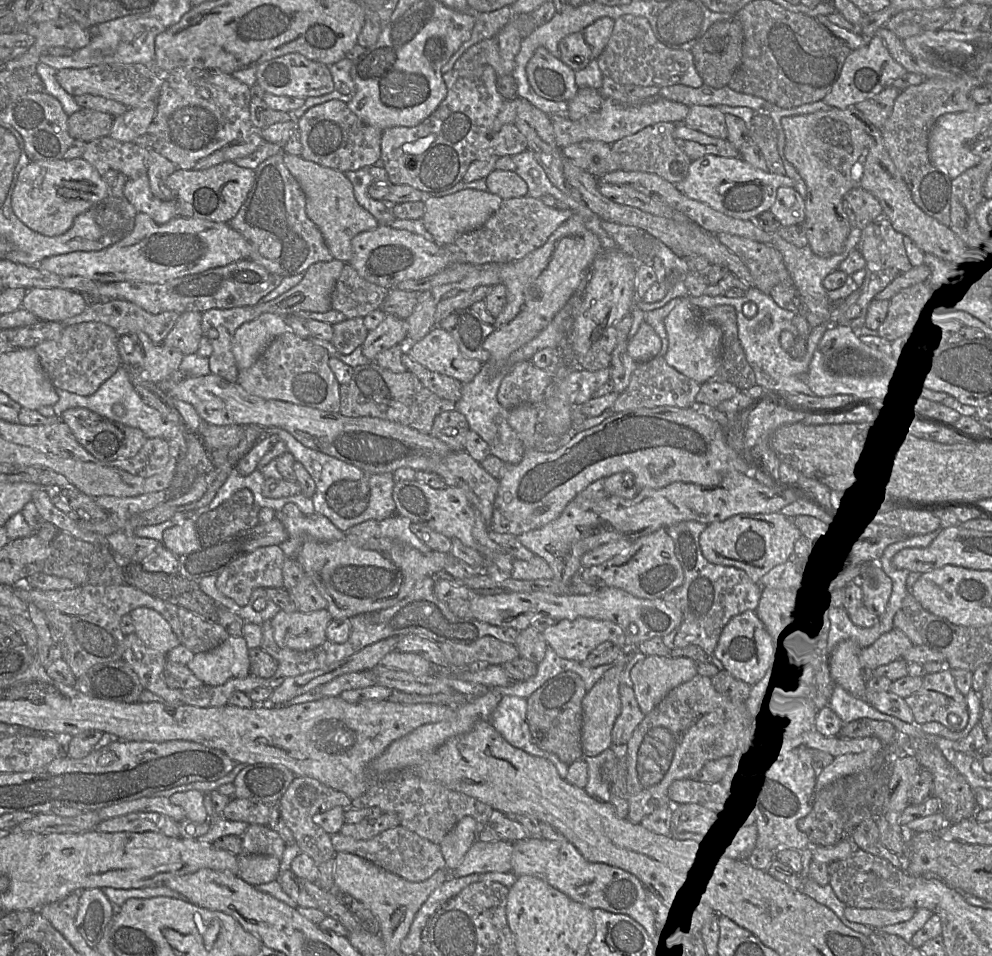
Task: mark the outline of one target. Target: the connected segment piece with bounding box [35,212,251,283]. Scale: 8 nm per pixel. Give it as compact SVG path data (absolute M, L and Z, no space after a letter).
M138 212L134 229L121 241L100 251L76 251L44 258L35 266L54 274L82 276L103 283L164 283L249 259L250 253L248 241L229 223L177 216L165 224L157 224L148 214Z

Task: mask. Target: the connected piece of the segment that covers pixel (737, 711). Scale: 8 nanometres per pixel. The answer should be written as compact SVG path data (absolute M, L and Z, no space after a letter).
M697 674L691 680L669 691L658 705L646 714L626 744L626 787L629 806L626 819L639 824L645 816L670 804L670 785L680 779L697 780L697 775L708 761L729 755L750 720L747 701L733 701L722 695L713 687L710 677Z

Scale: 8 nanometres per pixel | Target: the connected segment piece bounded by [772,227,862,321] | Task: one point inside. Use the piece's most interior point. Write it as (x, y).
(808, 270)

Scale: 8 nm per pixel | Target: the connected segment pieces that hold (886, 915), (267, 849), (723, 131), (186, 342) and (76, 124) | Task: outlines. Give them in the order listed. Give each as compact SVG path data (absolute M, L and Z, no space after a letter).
M846 906L844 915L851 922L860 923L872 929L880 929L887 925L910 920L914 916L916 910L917 909L914 908L884 910Z
M264 825L248 826L241 844L244 854L271 856L279 860L283 857L286 848L281 836Z
M690 106L683 123L708 136L727 139L728 132L725 123L725 114L717 106Z
M186 311L181 313L163 343L180 350L184 355L196 353L203 336L201 321L201 312Z
M81 108L68 117L68 131L74 140L88 143L110 135L113 118L105 112Z

